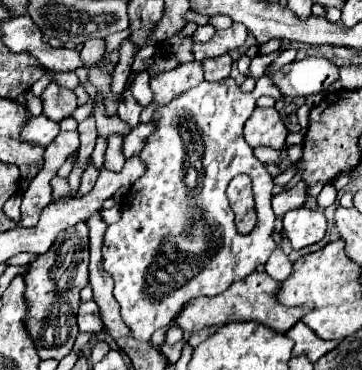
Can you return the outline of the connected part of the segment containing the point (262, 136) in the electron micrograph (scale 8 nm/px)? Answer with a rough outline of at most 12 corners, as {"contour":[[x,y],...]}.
{"contour":[[256,107],[244,125],[250,147],[282,149],[288,129],[276,109]]}

